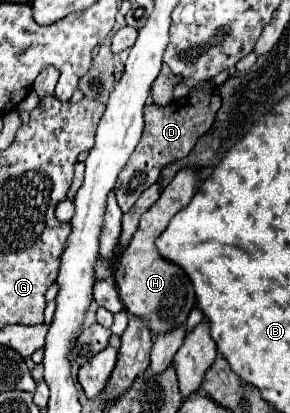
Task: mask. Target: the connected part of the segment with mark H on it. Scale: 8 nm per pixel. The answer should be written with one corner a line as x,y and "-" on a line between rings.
185,167
175,175
175,179
163,189
157,203
149,211
145,211
145,215
141,217
139,229
135,231
129,247
121,253
117,267
115,267
115,271
117,271
115,281
119,285
119,297
121,297
123,305
127,307
129,313
147,319
147,325
153,333
161,333
161,331
165,333
165,331
173,329
175,325
185,323
189,311
195,307
197,297
195,297
191,279
179,265
175,265
159,255
155,239
165,231
169,221
183,207
189,205
189,201
193,199
195,191
197,191
199,181
201,179
199,179
195,167

